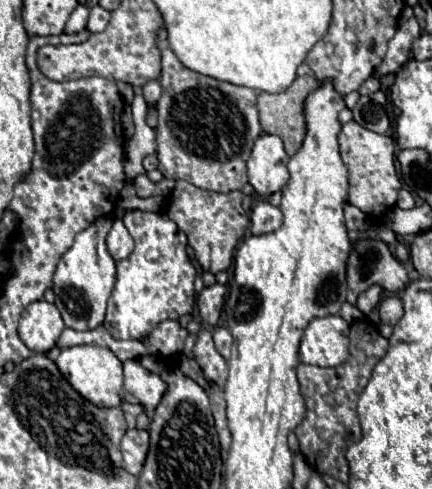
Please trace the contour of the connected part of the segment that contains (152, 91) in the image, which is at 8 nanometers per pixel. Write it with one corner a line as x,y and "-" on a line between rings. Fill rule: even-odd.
149,80
145,86
143,86
143,96
147,100
147,104
155,104
161,96
161,84
159,80

